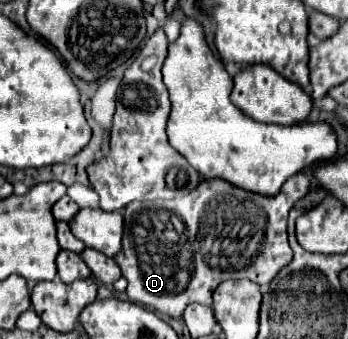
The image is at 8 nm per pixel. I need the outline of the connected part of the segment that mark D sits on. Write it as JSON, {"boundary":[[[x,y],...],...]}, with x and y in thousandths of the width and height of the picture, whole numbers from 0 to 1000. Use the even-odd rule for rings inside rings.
{"boundary":[[[851,510],[810,546],[805,569],[782,581],[684,558],[632,528],[586,528],[540,581],[529,575],[494,593],[379,593],[356,628],[351,740],[328,758],[368,829],[368,882],[489,935],[517,935],[546,894],[603,900],[609,888],[598,882],[609,882],[615,853],[649,823],[718,823],[741,841],[770,841],[793,805],[839,764],[839,735],[828,723],[822,687],[828,622],[885,563],[885,516]],[[661,658],[724,658],[724,676],[695,681],[684,670],[661,670]]]}

